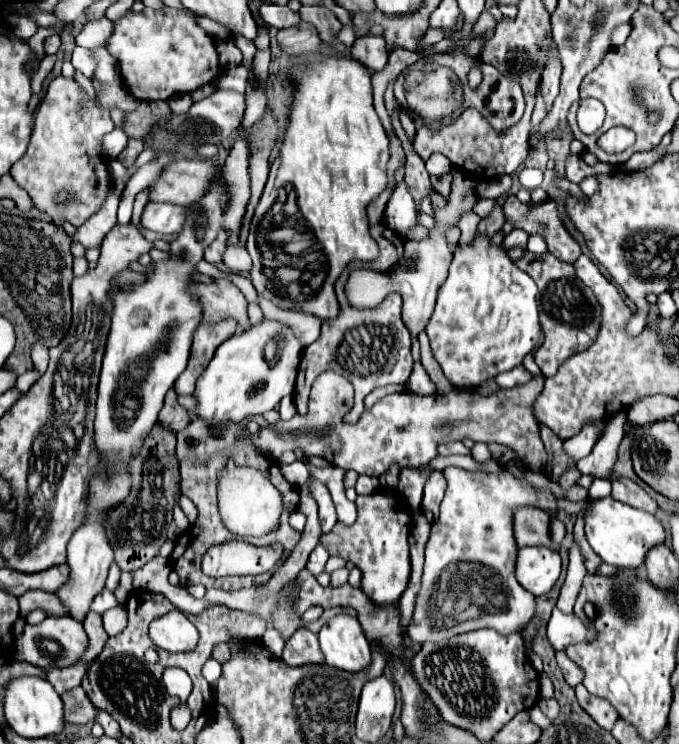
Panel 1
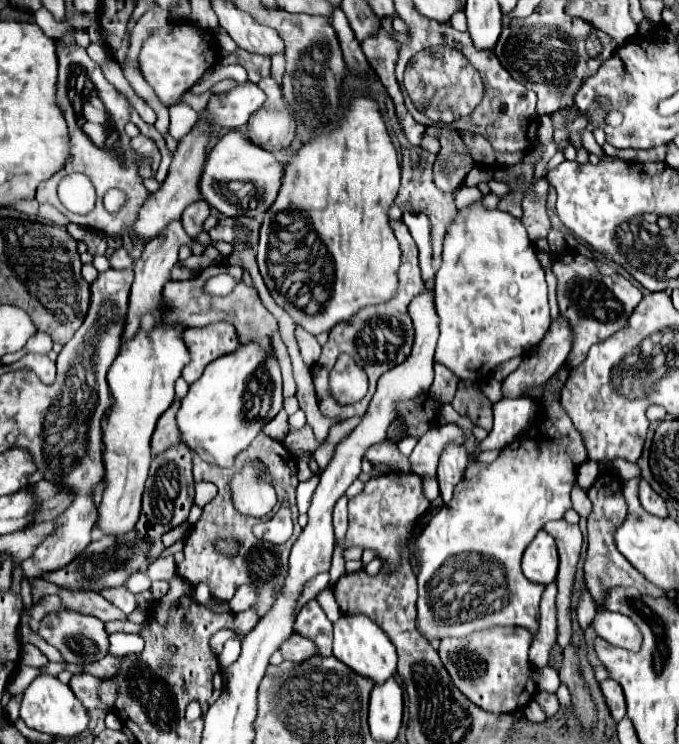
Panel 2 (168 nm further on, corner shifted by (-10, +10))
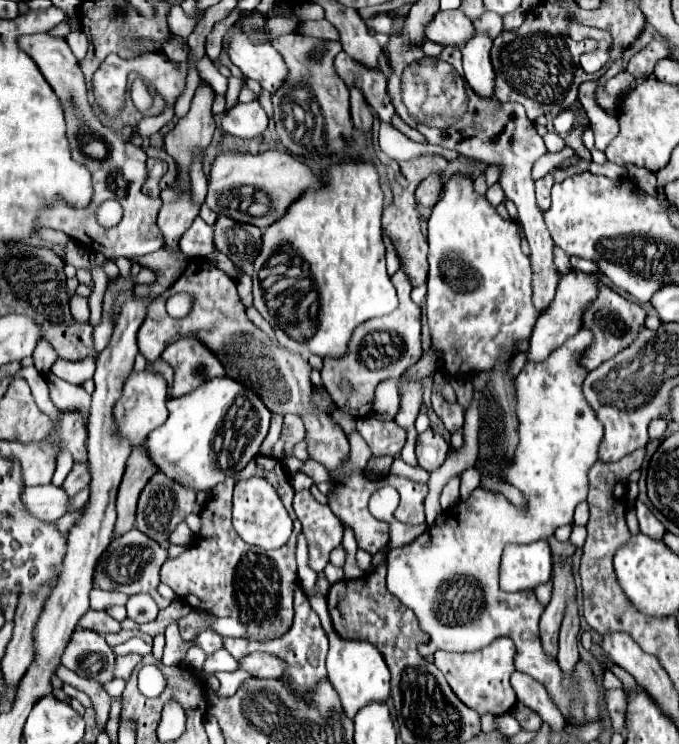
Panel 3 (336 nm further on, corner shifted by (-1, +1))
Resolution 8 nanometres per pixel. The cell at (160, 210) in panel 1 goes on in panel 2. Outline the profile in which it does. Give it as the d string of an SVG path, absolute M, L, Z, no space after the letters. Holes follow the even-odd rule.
M198 199L198 201L194 201L192 205L188 205L188 207L184 209L180 221L182 221L186 233L188 233L190 237L196 237L196 235L202 231L202 223L204 223L204 219L206 219L208 215L210 215L208 203L206 203L204 199Z

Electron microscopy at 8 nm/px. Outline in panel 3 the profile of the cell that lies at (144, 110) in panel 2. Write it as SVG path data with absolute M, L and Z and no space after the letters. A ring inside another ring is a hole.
M167 107L163 110L163 114L153 116L153 118L143 118L143 120L139 122L139 134L141 134L141 138L143 138L142 148L144 148L144 150L150 145L149 136L155 134L155 132L159 132L173 117L174 108Z

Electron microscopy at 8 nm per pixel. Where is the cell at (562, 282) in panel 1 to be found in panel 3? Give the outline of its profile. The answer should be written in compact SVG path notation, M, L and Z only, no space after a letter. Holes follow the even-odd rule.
M601 286L601 292L599 292L597 300L583 314L583 326L587 326L595 334L593 344L587 348L587 352L583 356L583 366L587 370L593 370L593 368L601 366L603 362L615 358L615 354L623 352L627 346L633 344L633 340L637 338L643 322L645 322L645 310L639 304L633 304L633 302L621 298L609 286Z

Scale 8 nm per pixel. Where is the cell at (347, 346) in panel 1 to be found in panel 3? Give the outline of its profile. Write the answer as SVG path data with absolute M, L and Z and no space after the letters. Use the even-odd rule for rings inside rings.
M399 270L391 276L391 282L399 296L397 312L391 312L383 318L373 318L373 320L363 322L353 332L351 342L347 346L347 354L339 360L325 358L325 362L323 362L321 378L323 378L325 390L329 392L333 402L343 412L349 412L353 418L367 418L371 414L371 402L373 402L377 384L381 384L383 380L401 376L423 354L423 350L421 350L421 308L411 300L409 278L405 276L403 270ZM343 380L347 380L353 390L349 394L345 394L345 398L343 398L343 390L339 386Z

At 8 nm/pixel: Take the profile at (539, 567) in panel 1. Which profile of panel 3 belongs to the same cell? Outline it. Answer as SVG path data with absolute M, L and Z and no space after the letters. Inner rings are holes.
M537 540L531 544L509 544L501 558L501 588L507 592L533 590L537 584L551 580L551 572L553 572L553 556L545 540Z

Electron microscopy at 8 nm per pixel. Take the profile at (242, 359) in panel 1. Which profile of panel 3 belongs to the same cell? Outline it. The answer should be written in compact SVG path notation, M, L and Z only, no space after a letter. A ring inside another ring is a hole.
M227 376L213 378L201 384L195 392L185 394L181 398L167 400L167 410L169 410L167 422L147 434L143 442L145 452L149 454L159 472L165 472L167 478L173 478L181 486L191 488L195 492L211 490L227 476L235 476L239 470L243 470L259 454L259 448L267 436L271 420L271 412L265 408L259 396L253 390L245 390L239 382Z

